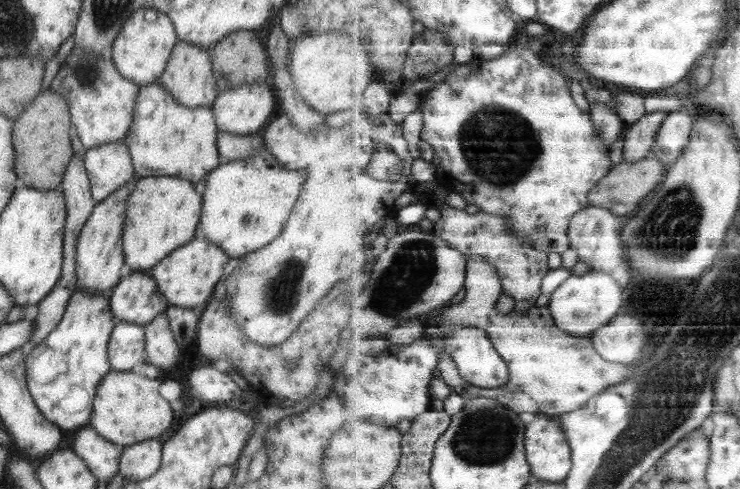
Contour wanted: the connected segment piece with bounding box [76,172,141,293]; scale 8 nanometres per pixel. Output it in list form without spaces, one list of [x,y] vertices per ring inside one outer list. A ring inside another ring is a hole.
[[[135,172],[128,182],[111,192],[104,201],[95,203],[92,215],[82,227],[77,242],[76,274],[78,289],[103,293],[110,292],[119,284],[120,268],[125,264],[122,239],[124,221],[126,221],[127,200],[140,179],[140,174]]]

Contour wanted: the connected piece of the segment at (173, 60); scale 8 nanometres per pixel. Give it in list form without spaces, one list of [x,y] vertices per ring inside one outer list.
[[[179,40],[172,49],[172,54],[159,82],[181,105],[192,108],[210,107],[219,93],[212,69],[210,50],[201,49],[201,46]]]

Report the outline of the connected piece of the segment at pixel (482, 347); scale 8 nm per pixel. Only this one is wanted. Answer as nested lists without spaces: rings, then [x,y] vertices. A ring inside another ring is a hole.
[[[476,327],[454,329],[447,332],[443,342],[445,342],[445,352],[456,361],[461,374],[469,384],[486,389],[496,389],[504,387],[510,382],[511,367],[506,358],[498,352],[490,335],[484,329]]]

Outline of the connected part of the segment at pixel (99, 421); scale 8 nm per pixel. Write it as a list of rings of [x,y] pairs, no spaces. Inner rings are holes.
[[[110,370],[102,377],[102,382],[96,390],[89,426],[96,430],[102,438],[114,444],[130,446],[150,439],[164,439],[162,432],[166,432],[172,424],[174,412],[170,402],[158,392],[160,380],[136,374]]]

